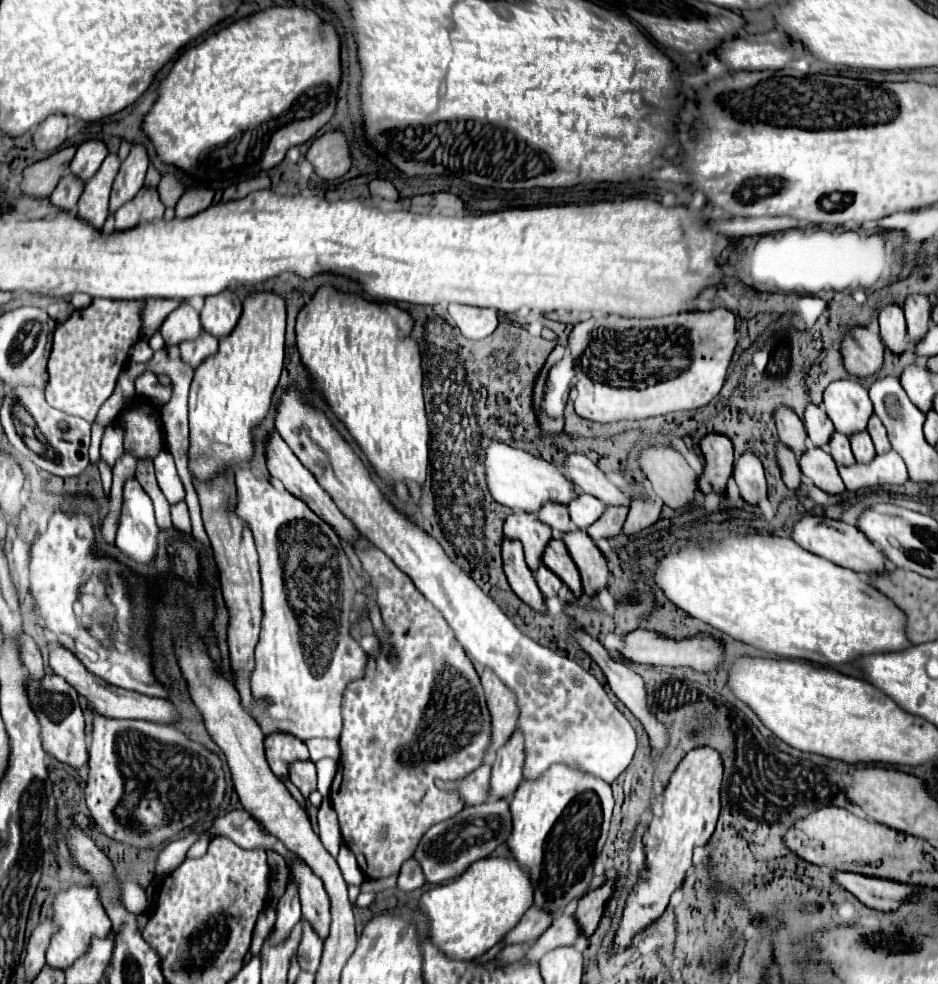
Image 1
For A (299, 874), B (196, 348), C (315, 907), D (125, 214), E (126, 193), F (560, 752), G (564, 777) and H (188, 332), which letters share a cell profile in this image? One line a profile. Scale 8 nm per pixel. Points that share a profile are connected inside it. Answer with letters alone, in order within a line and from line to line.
A C
B
D
E
F
G
H

